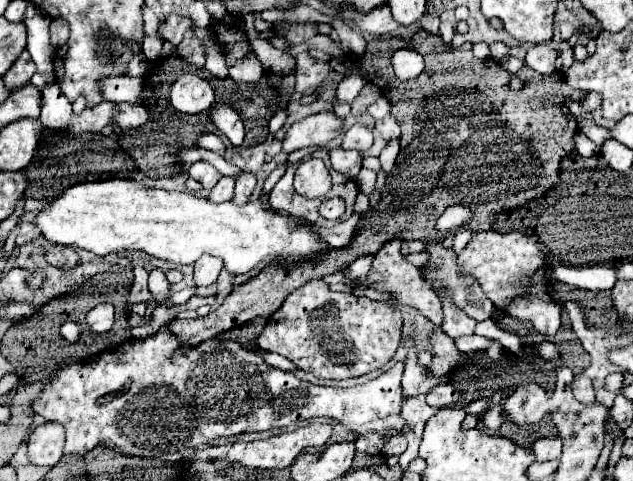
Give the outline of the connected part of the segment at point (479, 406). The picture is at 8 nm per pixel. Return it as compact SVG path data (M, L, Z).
M497 391L492 397L473 401L464 406L464 409L469 414L478 415L490 406L494 405L502 399L502 392Z

